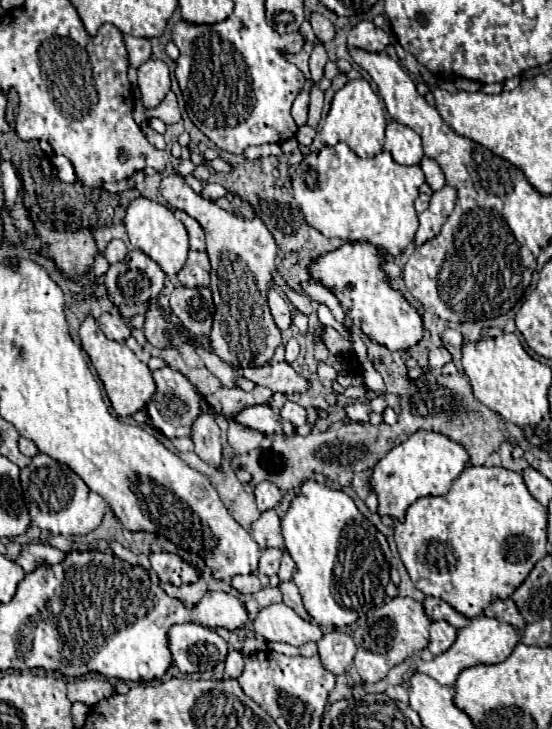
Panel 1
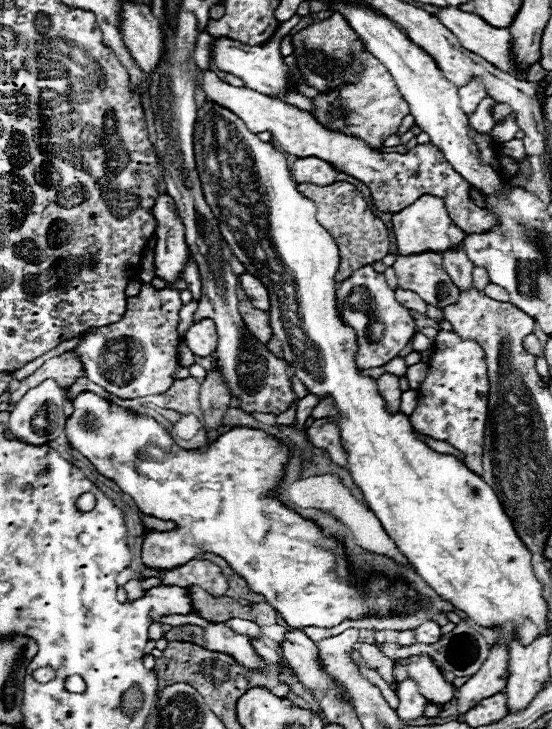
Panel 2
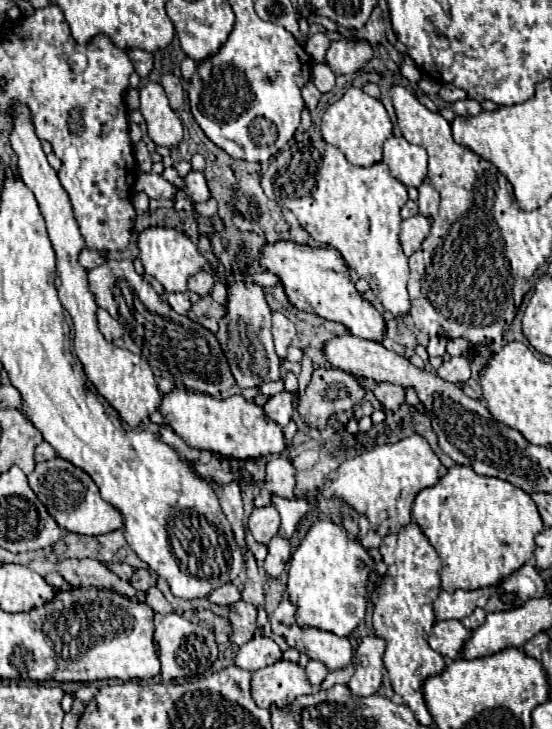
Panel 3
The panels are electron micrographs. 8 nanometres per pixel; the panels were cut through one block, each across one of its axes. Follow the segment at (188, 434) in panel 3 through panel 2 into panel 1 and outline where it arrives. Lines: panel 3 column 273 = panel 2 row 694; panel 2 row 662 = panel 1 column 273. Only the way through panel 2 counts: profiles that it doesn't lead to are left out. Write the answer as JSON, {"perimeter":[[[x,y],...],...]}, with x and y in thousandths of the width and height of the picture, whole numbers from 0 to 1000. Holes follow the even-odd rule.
{"perimeter":[[[449,557],[442,560],[435,568],[428,568],[424,573],[431,582],[453,587],[453,590],[464,590],[471,595],[514,595],[511,590],[511,579],[500,573],[496,562],[489,557]]]}

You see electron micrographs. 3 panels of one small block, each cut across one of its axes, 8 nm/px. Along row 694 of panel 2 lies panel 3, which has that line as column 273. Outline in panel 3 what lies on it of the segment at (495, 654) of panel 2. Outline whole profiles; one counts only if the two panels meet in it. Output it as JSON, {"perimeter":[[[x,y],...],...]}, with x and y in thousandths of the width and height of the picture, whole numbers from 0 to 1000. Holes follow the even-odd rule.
{"perimeter":[[[489,628],[489,634],[482,636],[482,658],[471,678],[460,683],[460,694],[486,694],[489,678],[529,683],[536,667],[533,656],[536,642],[522,628]]]}

